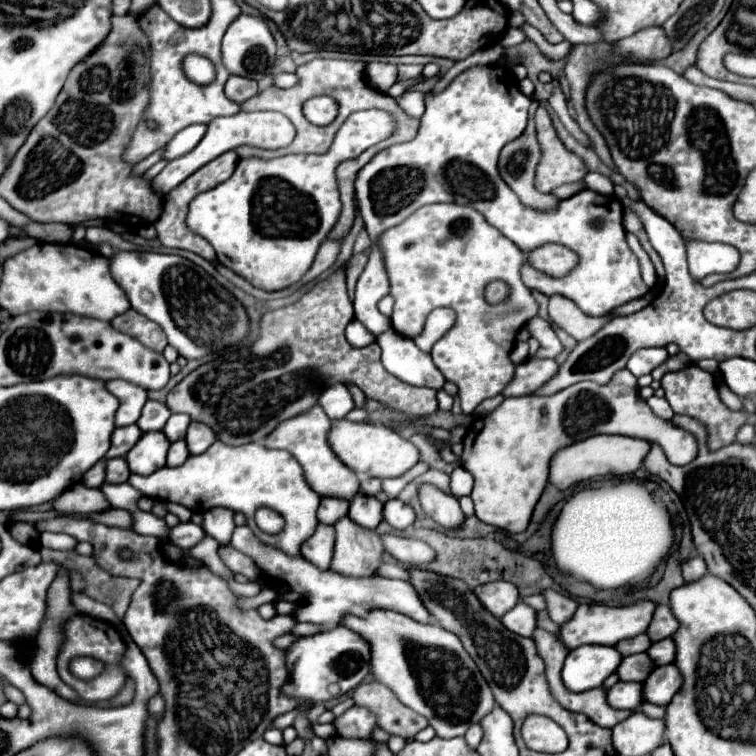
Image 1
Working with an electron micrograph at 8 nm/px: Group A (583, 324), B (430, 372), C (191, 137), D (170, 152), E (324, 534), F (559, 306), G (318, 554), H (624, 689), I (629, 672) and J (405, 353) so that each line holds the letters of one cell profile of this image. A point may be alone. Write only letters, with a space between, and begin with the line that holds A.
A F
B J
C D
E G
H
I

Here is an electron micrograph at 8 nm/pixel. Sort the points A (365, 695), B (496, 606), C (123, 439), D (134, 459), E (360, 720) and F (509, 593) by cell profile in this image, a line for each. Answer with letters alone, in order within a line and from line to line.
A
B F
C
D
E

